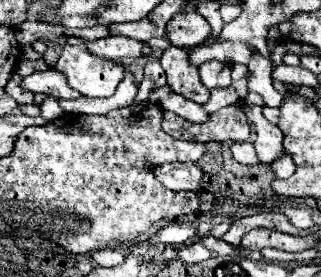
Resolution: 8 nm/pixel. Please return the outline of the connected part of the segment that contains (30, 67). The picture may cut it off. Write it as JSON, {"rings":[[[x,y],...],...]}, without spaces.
{"rings":[[[20,60],[16,72],[20,76],[28,76],[28,74],[34,74],[34,72],[40,72],[40,70],[48,70],[44,60]]]}

